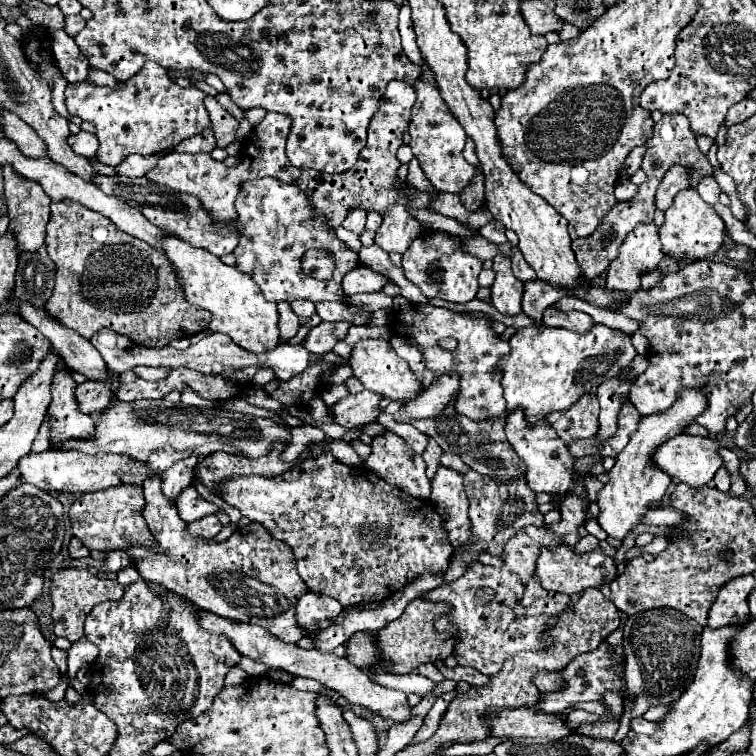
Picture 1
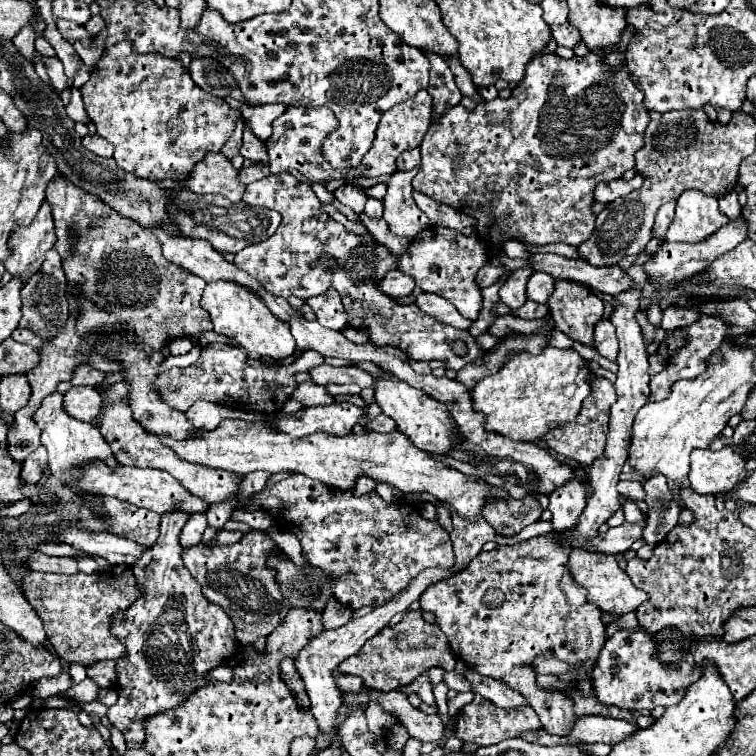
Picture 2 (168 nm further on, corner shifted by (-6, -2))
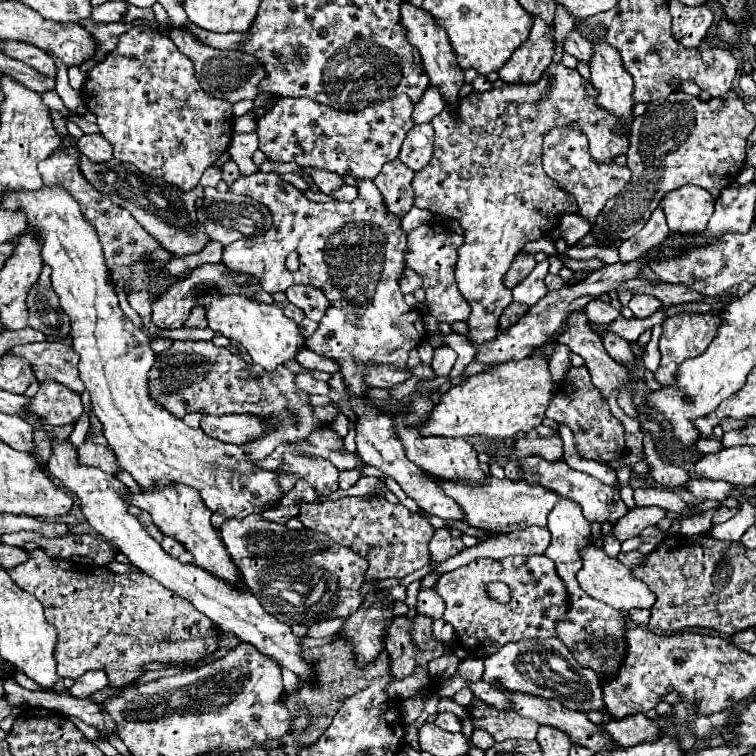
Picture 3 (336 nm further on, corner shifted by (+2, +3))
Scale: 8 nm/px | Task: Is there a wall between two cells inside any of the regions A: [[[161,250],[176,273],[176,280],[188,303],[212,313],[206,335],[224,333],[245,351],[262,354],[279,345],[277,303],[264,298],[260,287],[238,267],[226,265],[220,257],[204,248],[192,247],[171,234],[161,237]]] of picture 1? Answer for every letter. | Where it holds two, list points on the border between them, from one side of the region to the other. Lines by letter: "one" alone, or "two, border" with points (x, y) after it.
A: one

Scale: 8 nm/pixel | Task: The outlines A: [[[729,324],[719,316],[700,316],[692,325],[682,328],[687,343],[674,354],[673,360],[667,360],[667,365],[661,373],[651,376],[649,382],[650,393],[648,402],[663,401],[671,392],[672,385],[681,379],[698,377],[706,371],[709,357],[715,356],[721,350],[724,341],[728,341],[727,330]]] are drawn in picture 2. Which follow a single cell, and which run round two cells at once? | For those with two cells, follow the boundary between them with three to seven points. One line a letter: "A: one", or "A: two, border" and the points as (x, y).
A: one

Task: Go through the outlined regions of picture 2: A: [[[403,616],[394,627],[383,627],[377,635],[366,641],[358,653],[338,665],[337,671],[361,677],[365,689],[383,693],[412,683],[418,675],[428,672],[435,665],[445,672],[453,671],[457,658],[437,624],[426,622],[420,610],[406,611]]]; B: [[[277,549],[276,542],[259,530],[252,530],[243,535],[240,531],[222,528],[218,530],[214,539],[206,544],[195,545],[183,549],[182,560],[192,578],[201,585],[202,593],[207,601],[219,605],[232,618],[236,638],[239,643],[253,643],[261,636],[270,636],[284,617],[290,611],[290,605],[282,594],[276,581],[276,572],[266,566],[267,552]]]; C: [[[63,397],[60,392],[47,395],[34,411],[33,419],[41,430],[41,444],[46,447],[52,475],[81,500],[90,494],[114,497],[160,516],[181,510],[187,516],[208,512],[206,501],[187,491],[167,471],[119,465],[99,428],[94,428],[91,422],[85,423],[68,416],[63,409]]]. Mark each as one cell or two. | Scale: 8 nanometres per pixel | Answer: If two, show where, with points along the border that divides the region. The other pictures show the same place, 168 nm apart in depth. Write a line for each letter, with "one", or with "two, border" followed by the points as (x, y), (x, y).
A: one
B: two, border (243, 536), (236, 542), (226, 546), (217, 544), (206, 545)
C: two, border (118, 465), (112, 467), (104, 462), (94, 461), (78, 472), (77, 484), (91, 493)

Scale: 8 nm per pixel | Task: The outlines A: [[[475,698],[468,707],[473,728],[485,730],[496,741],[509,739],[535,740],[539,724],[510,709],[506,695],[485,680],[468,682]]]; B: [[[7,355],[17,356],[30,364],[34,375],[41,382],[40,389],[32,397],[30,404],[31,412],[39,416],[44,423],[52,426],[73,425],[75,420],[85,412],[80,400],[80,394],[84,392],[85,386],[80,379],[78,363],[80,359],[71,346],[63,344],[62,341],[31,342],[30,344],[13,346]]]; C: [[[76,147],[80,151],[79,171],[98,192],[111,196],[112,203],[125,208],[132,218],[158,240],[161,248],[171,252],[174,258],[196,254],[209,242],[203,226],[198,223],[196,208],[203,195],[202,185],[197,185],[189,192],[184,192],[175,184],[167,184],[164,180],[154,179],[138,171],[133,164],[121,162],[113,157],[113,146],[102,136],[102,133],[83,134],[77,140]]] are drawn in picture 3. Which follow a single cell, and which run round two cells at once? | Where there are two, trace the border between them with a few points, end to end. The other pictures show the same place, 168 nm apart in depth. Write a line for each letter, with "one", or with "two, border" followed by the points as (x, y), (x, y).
A: two, border (475, 698), (478, 697), (498, 709), (509, 709)
B: two, border (42, 381), (54, 379), (79, 395)
C: two, border (80, 153), (96, 162), (106, 161), (112, 157)

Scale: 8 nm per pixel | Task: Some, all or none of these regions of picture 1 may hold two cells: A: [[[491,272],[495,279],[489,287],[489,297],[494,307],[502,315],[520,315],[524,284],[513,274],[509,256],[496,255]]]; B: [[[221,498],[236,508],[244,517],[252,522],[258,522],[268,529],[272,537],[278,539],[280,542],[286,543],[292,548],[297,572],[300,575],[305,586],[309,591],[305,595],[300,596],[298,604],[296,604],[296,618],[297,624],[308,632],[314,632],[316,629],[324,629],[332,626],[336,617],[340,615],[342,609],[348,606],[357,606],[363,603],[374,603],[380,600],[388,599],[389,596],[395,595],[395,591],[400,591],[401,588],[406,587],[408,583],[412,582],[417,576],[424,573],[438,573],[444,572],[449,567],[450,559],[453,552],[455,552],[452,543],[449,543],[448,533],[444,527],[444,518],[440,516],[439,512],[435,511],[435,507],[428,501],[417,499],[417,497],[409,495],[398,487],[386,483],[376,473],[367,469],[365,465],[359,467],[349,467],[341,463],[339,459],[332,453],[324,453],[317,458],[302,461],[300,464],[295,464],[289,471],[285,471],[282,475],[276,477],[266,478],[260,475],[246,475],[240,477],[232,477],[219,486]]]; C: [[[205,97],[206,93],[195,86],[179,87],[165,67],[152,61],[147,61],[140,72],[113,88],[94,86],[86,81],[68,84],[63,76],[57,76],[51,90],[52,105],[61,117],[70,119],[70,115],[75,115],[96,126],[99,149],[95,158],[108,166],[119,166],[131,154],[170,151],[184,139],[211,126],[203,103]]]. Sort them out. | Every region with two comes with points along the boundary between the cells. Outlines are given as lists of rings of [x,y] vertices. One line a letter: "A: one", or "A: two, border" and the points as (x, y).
A: one
B: two, border (309, 590), (330, 594), (344, 606)
C: two, border (69, 84), (64, 89), (64, 103), (70, 114)

